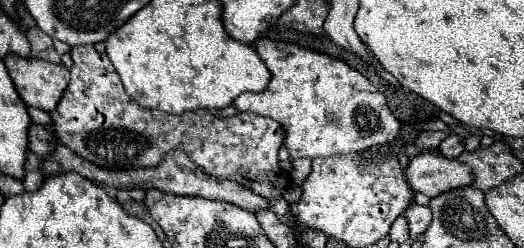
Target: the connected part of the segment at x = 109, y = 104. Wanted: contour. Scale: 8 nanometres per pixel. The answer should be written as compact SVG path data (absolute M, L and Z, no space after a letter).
M85 45L85 47L73 47L71 57L73 57L71 83L65 89L63 97L59 99L57 109L53 109L49 115L53 123L53 133L59 139L59 143L69 147L83 159L97 163L99 167L105 169L141 169L161 163L161 159L173 149L183 149L209 175L237 181L243 187L255 189L255 193L261 197L277 197L285 191L289 179L287 173L281 171L281 167L277 165L277 151L283 141L281 125L277 121L255 113L241 113L235 117L219 119L205 109L187 111L183 115L169 115L157 109L143 109L137 101L133 101L127 95L117 71L113 69L105 53L101 55L95 51L93 45Z

